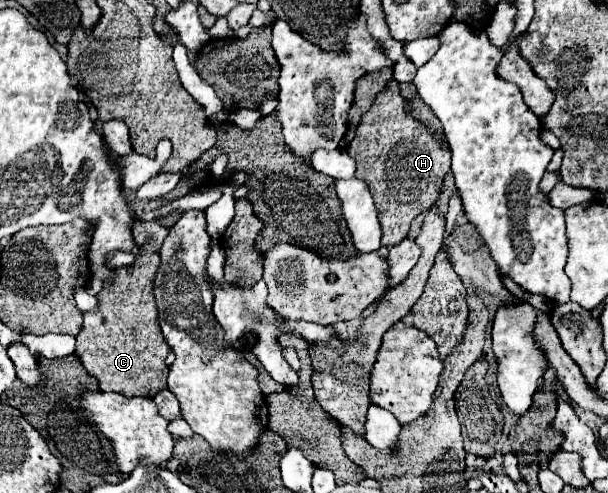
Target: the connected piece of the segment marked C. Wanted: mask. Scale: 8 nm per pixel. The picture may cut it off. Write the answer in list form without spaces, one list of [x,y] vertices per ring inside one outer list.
[[[147,239],[141,247],[137,247],[135,253],[135,263],[133,271],[129,273],[127,267],[117,269],[113,287],[105,287],[99,291],[97,299],[101,307],[95,313],[85,313],[83,315],[83,329],[77,335],[77,349],[75,355],[83,363],[83,367],[99,379],[99,389],[101,391],[113,391],[113,393],[123,393],[129,397],[153,397],[157,391],[167,387],[167,375],[169,367],[165,365],[167,355],[171,353],[171,347],[167,345],[163,331],[159,327],[159,313],[157,313],[157,303],[153,295],[153,279],[159,269],[159,253],[155,253],[155,243]]]

